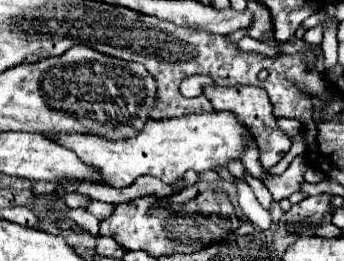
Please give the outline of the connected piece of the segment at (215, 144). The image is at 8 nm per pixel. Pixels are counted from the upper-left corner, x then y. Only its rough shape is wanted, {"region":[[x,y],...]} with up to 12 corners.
{"region":[[232,112],[146,122],[128,140],[50,136],[110,186],[228,168],[254,142]]}

